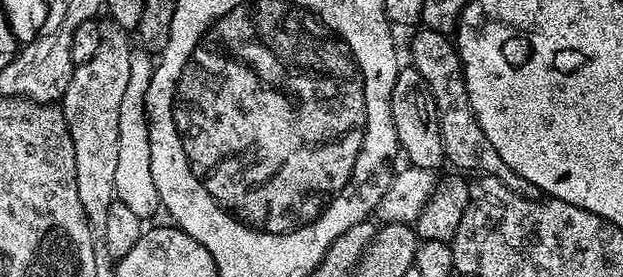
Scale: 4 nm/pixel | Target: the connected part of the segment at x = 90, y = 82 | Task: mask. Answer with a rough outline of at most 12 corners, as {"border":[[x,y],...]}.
{"border":[[101,26],[61,100],[77,197],[101,237],[115,199],[132,36]]}

